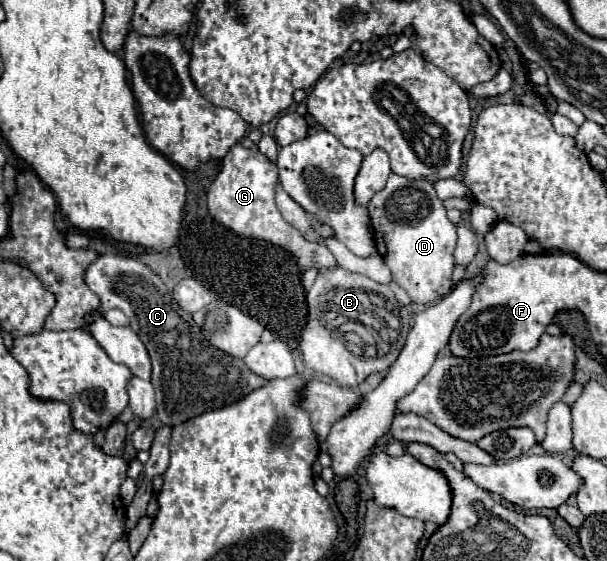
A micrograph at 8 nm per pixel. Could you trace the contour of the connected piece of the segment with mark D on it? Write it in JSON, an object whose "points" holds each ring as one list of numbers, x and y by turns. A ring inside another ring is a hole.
{"points":[[391,174,385,188,373,196,369,216,377,250,389,266,393,282,409,294,411,302,431,304,451,292,457,226,445,216,445,206,437,198,431,182]]}

